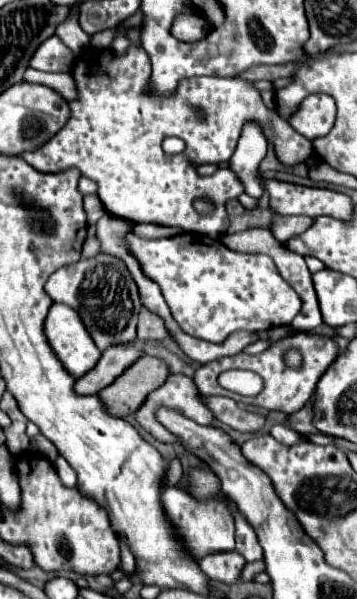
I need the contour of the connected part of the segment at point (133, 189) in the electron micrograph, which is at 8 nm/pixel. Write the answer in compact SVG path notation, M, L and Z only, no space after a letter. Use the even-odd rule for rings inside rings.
M131 45L124 56L116 56L110 49L97 52L85 52L76 59L72 69L72 76L74 76L74 80L76 80L76 84L78 84L80 100L70 102L70 106L72 106L72 116L70 116L68 124L66 124L48 144L44 144L42 148L38 148L38 150L34 150L34 152L24 152L22 158L24 158L30 166L34 166L36 170L40 170L40 172L60 172L60 170L66 170L66 168L78 168L78 170L82 172L82 176L88 176L90 180L94 180L94 182L98 184L98 196L100 196L104 208L106 208L112 216L126 218L126 220L134 220L134 224L176 226L176 228L182 228L182 230L188 230L188 232L198 232L198 234L204 234L204 236L210 236L210 238L222 238L222 236L226 234L228 226L230 226L230 220L228 220L228 214L226 214L224 204L226 204L226 200L238 198L238 194L244 192L244 190L242 190L242 184L240 184L240 180L238 180L228 168L220 168L220 170L216 170L216 174L212 174L212 176L198 176L198 174L196 174L196 168L198 168L200 164L224 164L224 162L228 162L230 156L232 156L234 150L236 150L238 138L240 138L240 134L242 134L242 128L244 128L244 124L248 124L248 122L260 124L260 128L264 130L266 140L274 146L276 156L278 156L278 160L280 160L282 164L286 164L286 166L296 166L296 164L300 164L300 162L304 162L304 160L308 160L308 158L314 156L312 142L310 142L308 138L300 136L282 116L276 114L276 110L268 110L268 108L264 106L262 98L260 98L260 92L258 92L250 82L246 82L246 80L238 80L238 78L216 78L216 76L186 78L186 80L182 80L182 82L176 86L176 90L174 90L170 96L158 96L158 94L154 94L154 92L148 90L150 60L148 60L146 52L140 48L140 45ZM166 134L178 136L178 138L182 138L182 140L186 142L186 150L182 152L182 156L168 156L168 154L164 154L164 150L162 150L162 140L166 138ZM196 198L208 198L208 200L214 204L214 212L210 212L210 214L206 214L206 216L204 216L204 214L198 214L198 212L194 210L194 206L192 206L192 202L194 202Z

